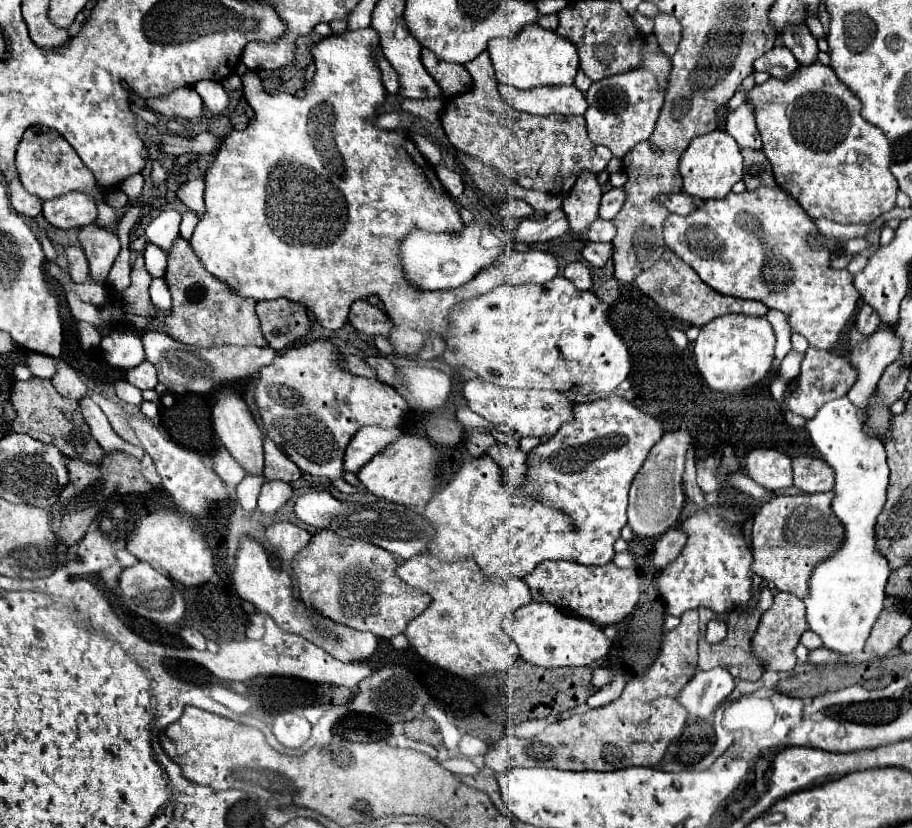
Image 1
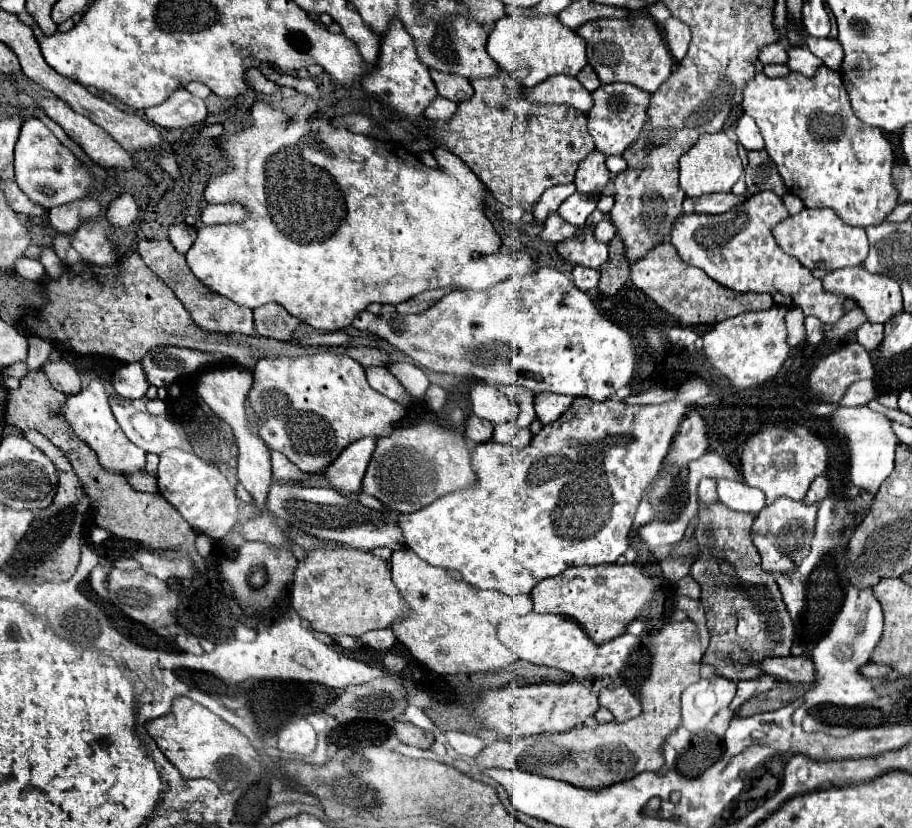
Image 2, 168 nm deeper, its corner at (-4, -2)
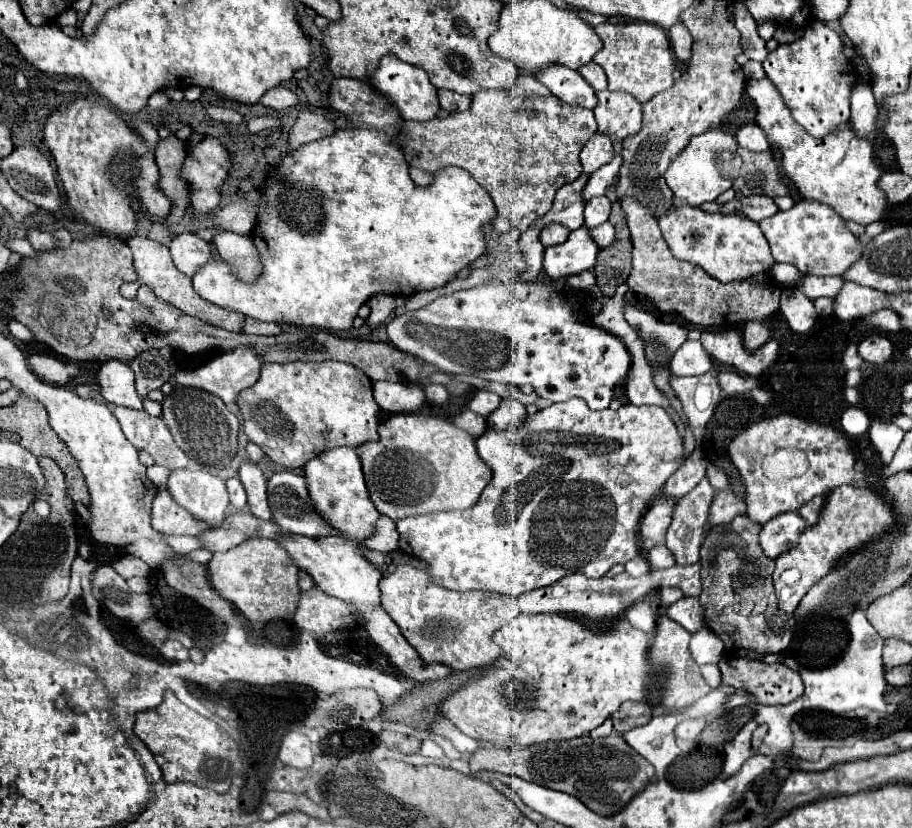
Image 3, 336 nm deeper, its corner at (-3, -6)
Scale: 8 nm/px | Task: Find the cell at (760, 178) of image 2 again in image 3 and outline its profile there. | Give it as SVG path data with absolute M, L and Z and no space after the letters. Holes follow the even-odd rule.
M739 149L739 155L743 157L743 167L733 185L737 193L741 193L743 197L749 195L779 197L789 193L783 173L779 171L779 165L773 159L771 151L753 153L753 151Z

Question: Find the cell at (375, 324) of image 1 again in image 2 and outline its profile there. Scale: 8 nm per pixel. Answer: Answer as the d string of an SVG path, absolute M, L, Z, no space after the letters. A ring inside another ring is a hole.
M542 267L538 273L524 279L506 279L484 291L450 291L422 315L396 313L396 317L390 317L360 311L352 325L360 331L382 337L432 371L476 377L486 383L496 381L504 385L522 385L534 393L550 391L578 395L592 401L604 401L620 387L628 385L636 363L630 335L608 321L584 291L552 267Z

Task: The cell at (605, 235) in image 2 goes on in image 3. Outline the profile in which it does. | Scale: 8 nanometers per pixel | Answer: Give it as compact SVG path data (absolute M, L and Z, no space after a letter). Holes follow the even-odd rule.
M609 221L603 223L603 225L599 225L599 227L589 229L589 233L591 233L591 237L593 237L593 241L597 243L599 249L605 249L615 239L615 229L613 229L613 225Z

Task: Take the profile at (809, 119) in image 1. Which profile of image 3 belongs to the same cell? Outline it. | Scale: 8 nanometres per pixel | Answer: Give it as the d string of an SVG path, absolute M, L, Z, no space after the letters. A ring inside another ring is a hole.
M767 77L747 81L747 95L757 105L757 125L765 131L769 143L781 151L783 171L797 185L801 197L817 199L835 209L843 219L851 219L859 225L869 225L885 215L887 199L877 187L881 169L875 163L871 141L859 139L851 125L843 125L837 133L827 135L825 139L809 137L809 133L791 119L789 107Z

